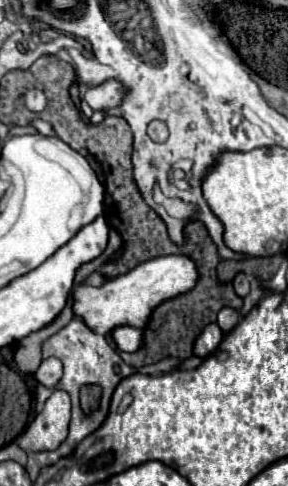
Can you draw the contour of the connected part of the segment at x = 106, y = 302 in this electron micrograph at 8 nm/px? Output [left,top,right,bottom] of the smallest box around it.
[71,255,197,335]

